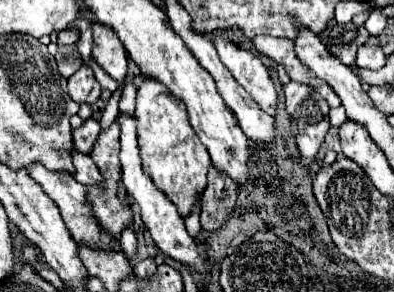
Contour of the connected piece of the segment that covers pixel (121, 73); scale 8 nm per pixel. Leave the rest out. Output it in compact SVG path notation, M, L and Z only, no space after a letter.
M93 22L93 54L91 54L115 80L117 90L113 96L121 98L125 76L127 76L127 52L119 40L119 36L99 22Z

